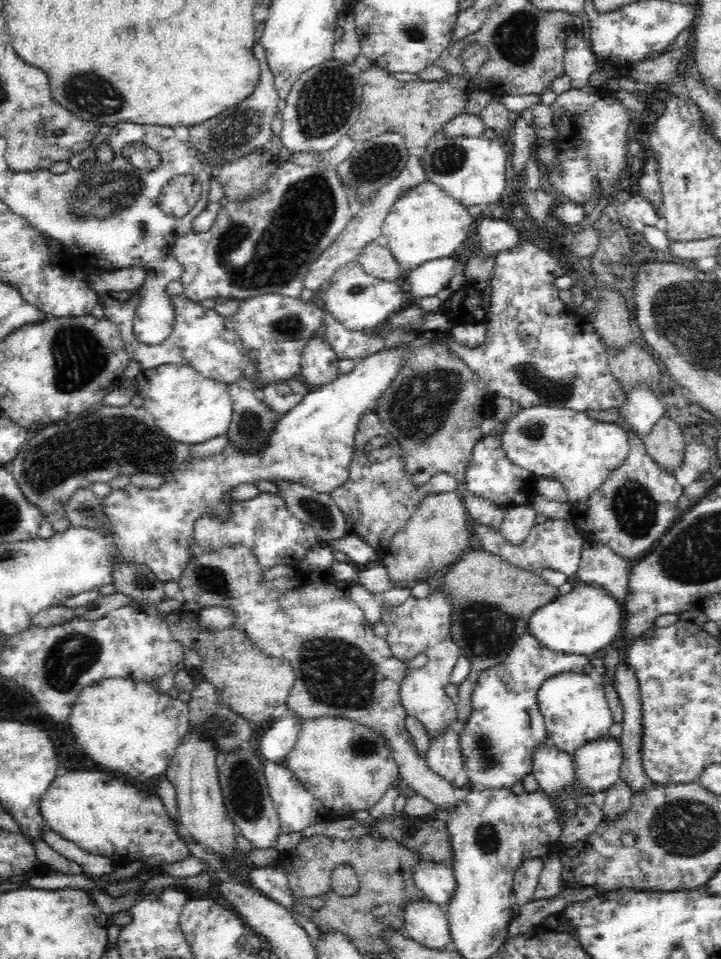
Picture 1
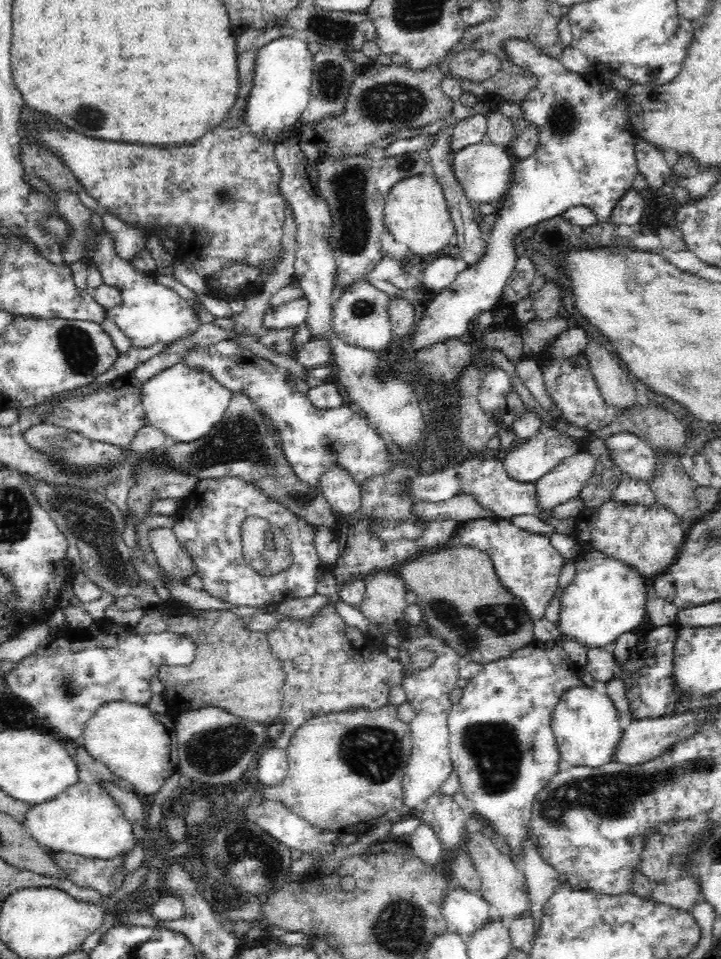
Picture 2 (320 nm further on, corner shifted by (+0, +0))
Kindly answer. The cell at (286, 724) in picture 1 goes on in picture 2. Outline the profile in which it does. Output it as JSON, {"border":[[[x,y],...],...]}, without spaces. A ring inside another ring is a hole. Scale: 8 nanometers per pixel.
{"border":[[[269,746],[262,752],[256,763],[258,782],[272,787],[282,783],[288,774],[289,763],[287,750]]]}

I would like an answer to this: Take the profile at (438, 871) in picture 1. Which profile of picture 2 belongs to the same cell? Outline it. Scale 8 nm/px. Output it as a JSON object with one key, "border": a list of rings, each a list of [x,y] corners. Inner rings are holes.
{"border":[[[466,889],[449,890],[440,900],[440,911],[451,929],[464,937],[476,932],[484,922],[497,918],[484,897]]]}

